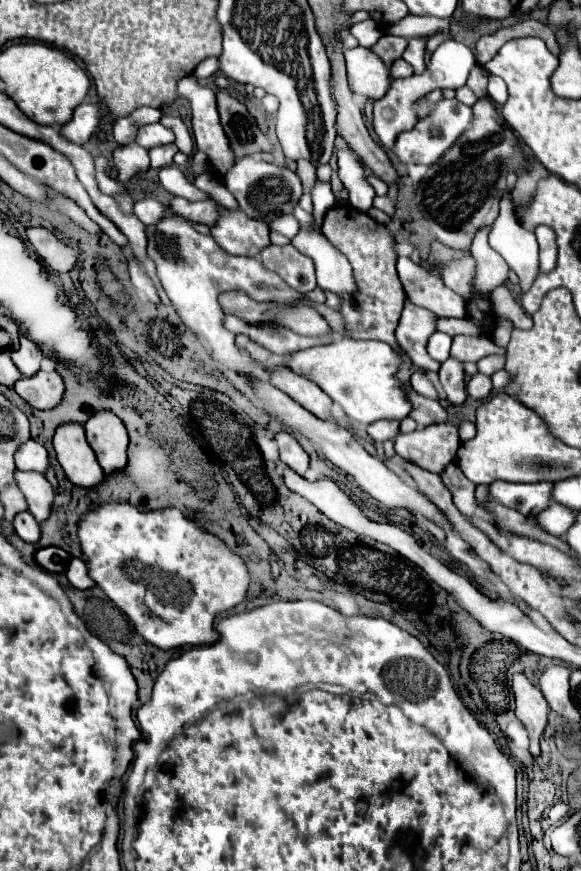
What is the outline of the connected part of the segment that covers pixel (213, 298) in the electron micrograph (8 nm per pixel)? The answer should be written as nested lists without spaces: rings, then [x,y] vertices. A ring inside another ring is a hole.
[[[171,210],[165,214],[163,220],[159,220],[159,224],[147,226],[147,238],[147,252],[157,264],[157,276],[169,300],[177,308],[181,320],[197,336],[207,340],[207,344],[213,350],[211,358],[217,364],[217,368],[223,372],[257,376],[259,364],[255,364],[245,350],[239,350],[235,346],[235,334],[223,328],[225,314],[217,302],[217,296],[225,290],[245,290],[253,300],[259,302],[297,302],[301,294],[289,288],[289,284],[275,276],[275,272],[267,272],[267,268],[263,268],[257,258],[241,258],[223,252],[211,236],[199,234],[187,218]],[[261,284],[273,286],[273,290],[265,290],[261,288]]]

